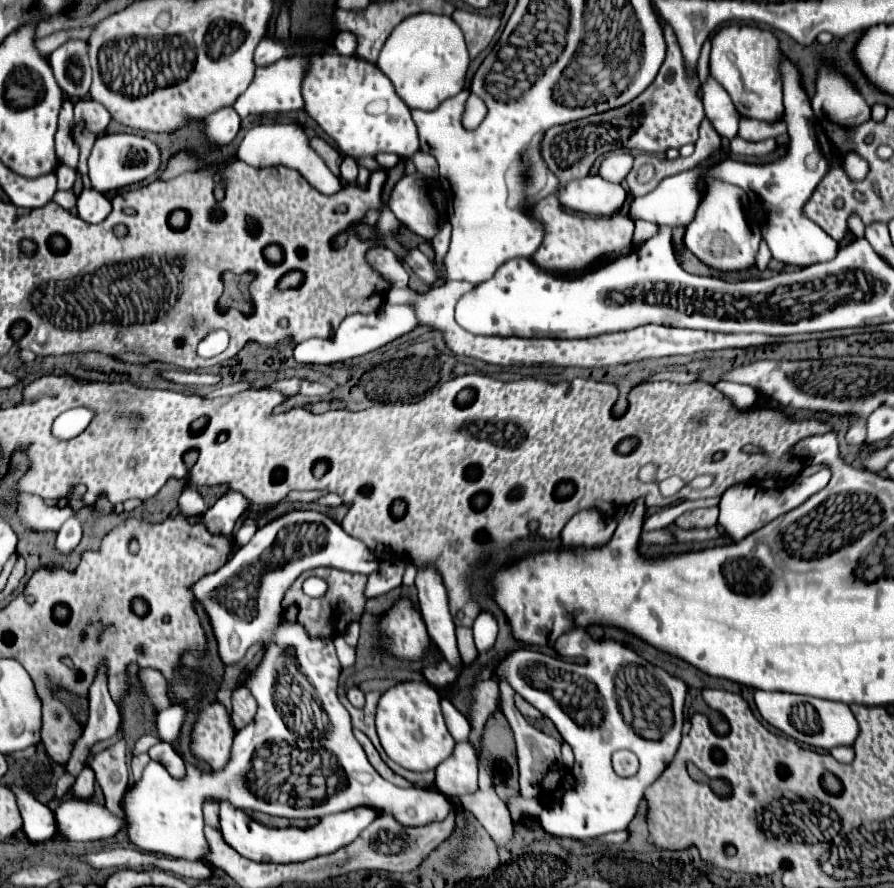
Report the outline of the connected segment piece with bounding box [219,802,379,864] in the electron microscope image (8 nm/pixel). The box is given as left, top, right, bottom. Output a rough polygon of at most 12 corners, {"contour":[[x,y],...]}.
{"contour":[[223,802],[225,842],[253,862],[303,862],[379,816],[357,806],[313,828],[267,828]]}

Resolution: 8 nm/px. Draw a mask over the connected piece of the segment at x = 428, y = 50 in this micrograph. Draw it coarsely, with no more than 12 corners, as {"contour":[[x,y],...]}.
{"contour":[[449,16],[405,18],[377,66],[413,110],[465,88],[469,52]]}

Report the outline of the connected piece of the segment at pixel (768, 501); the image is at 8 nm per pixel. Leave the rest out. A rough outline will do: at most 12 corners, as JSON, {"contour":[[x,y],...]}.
{"contour":[[828,466],[805,467],[791,486],[735,484],[719,524],[735,542],[825,488]]}

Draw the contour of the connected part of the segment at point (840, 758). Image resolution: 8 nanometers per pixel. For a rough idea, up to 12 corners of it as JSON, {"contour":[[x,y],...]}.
{"contour":[[833,748],[829,752],[837,762],[849,764],[853,760],[853,748]]}

